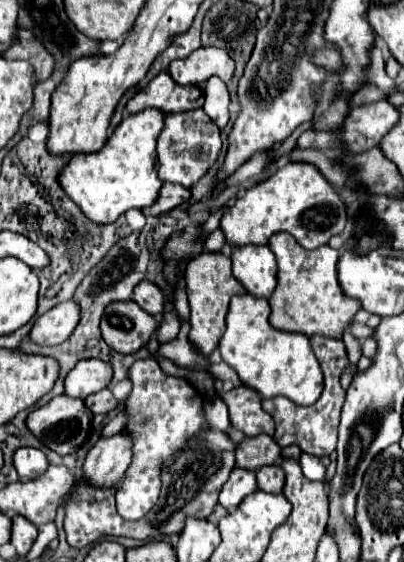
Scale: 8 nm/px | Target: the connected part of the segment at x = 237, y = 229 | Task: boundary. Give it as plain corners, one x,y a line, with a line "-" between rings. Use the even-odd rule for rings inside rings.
287,163
267,181
261,181
245,191
221,219
221,231
229,247
241,245
267,245
269,237
285,231
291,233
303,249
317,249
327,245
333,235
339,235
347,225
345,203
339,193
313,165

